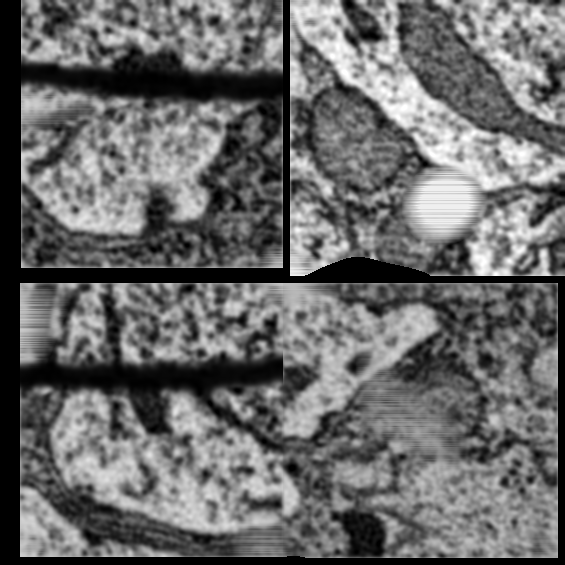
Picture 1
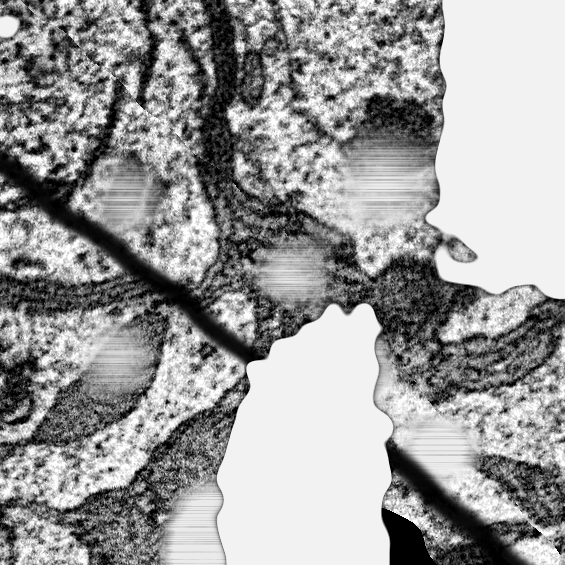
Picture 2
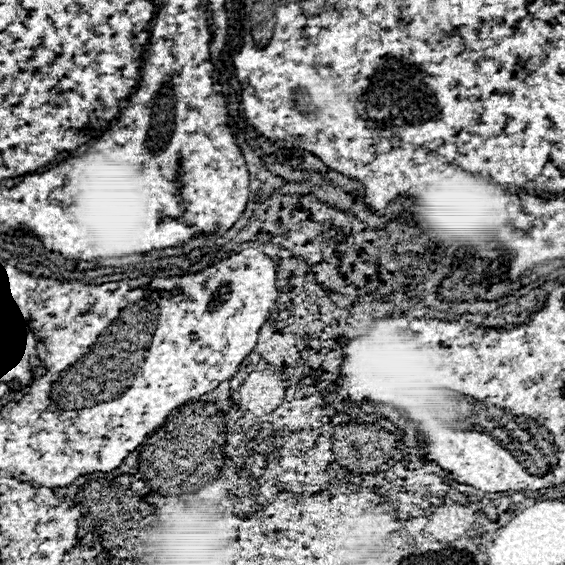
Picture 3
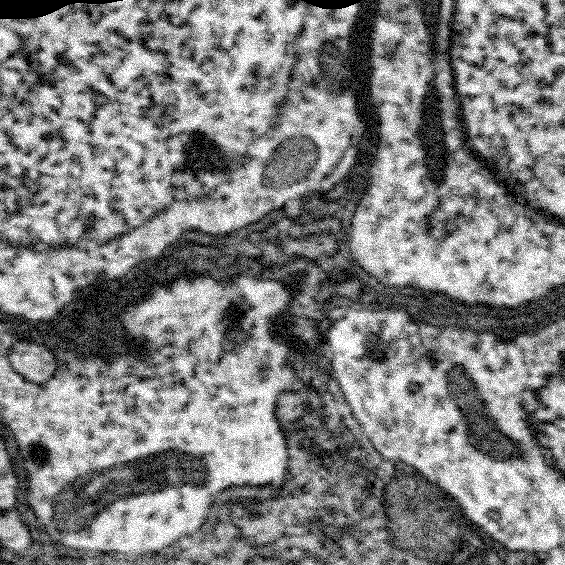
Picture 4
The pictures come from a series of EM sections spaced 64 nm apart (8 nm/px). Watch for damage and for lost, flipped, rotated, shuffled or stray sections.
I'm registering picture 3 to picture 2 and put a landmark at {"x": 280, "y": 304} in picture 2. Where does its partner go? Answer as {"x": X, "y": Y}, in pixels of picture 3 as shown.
{"x": 301, "y": 266}

